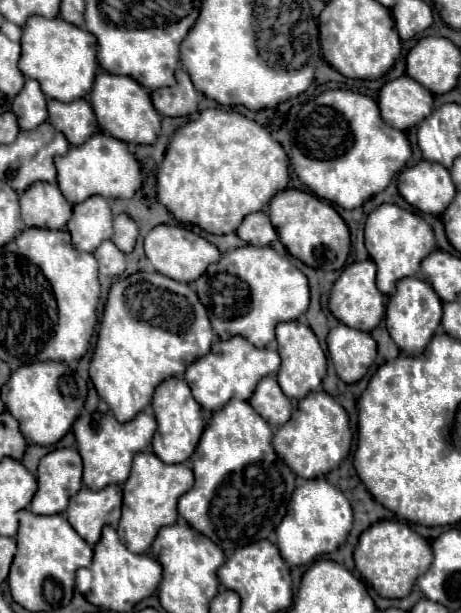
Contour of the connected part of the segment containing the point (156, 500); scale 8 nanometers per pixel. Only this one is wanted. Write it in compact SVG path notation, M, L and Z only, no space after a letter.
M141 452L133 460L133 468L129 474L129 480L123 484L123 516L117 526L119 538L125 542L125 546L135 554L145 554L155 540L155 534L161 526L169 526L177 522L177 500L193 486L193 472L185 464L165 464L161 462L153 452Z

